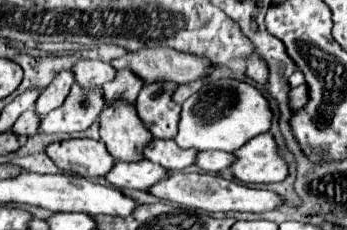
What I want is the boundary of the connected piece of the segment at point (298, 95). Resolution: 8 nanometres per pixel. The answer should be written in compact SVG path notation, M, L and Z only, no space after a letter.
M306 84L291 89L289 92L289 107L295 111L302 108L308 101L308 89Z

